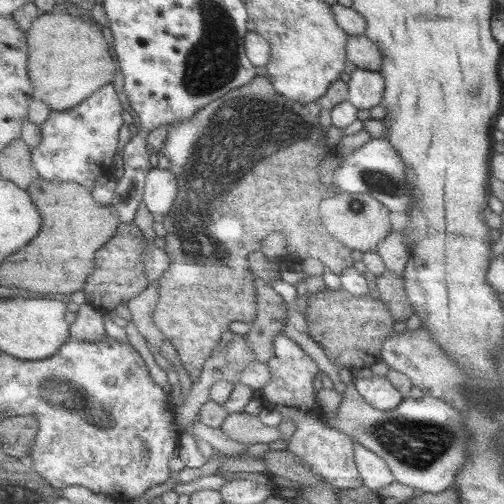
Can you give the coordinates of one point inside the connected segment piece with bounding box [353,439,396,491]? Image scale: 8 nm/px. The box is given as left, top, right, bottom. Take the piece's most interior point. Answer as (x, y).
(377, 474)

